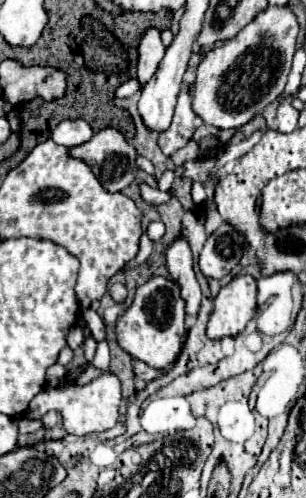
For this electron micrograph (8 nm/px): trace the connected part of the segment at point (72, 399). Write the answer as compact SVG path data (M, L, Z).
M104 372L102 376L98 376L94 382L86 384L86 386L66 386L66 388L48 388L42 390L40 394L36 394L36 398L32 398L26 418L28 420L38 420L48 410L56 410L62 414L64 418L64 430L68 434L74 436L86 436L92 432L104 432L108 428L112 428L118 422L118 408L122 402L122 394L120 394L120 380L112 374L112 372Z

